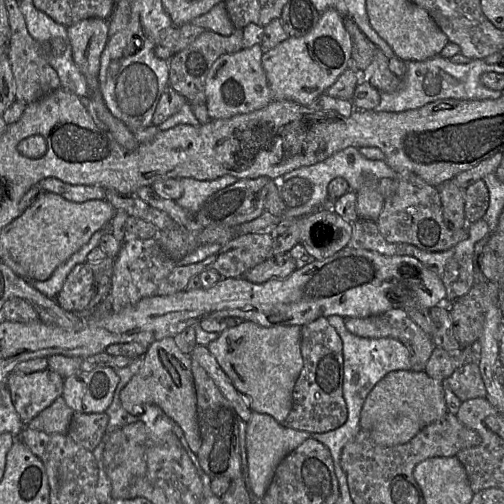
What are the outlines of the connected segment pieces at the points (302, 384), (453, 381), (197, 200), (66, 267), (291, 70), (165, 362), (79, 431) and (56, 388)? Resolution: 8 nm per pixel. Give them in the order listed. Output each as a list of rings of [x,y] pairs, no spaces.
[[[320,317],[316,320],[301,327],[301,355],[303,360],[303,366],[301,372],[296,380],[295,386],[292,392],[292,407],[291,410],[284,420],[280,423],[284,428],[294,429],[298,431],[306,431],[309,433],[325,433],[332,431],[341,425],[343,425],[347,419],[347,408],[346,403],[343,398],[343,376],[344,376],[344,366],[343,366],[343,343],[338,334],[338,332],[328,323],[327,318]]]
[[[477,362],[458,367],[446,378],[444,385],[451,389],[461,402],[487,395]]]
[[[224,175],[214,180],[200,181],[194,178],[181,178],[179,180],[183,186],[183,193],[175,202],[195,215],[209,196],[233,185],[238,181],[238,178],[232,175]]]
[[[110,225],[96,231],[90,240],[64,263],[59,265],[49,278],[41,281],[31,281],[32,286],[47,297],[55,298],[72,269],[77,264],[86,262],[87,255],[92,249],[99,246],[100,239],[105,233],[111,233]]]
[[[334,8],[320,13],[315,27],[301,37],[288,37],[272,49],[264,50],[262,66],[274,99],[309,106],[351,66],[351,41],[343,16]]]
[[[165,337],[148,346],[143,364],[120,392],[122,407],[131,415],[139,415],[145,406],[158,406],[183,431],[188,447],[195,454],[201,447],[197,419],[196,393],[191,372],[191,357],[176,346],[174,337]]]
[[[75,413],[68,426],[67,435],[79,446],[92,452],[102,441],[108,425],[108,416],[103,413]]]
[[[49,369],[27,374],[12,372],[4,382],[23,423],[30,421],[62,396],[63,384],[64,378]]]

